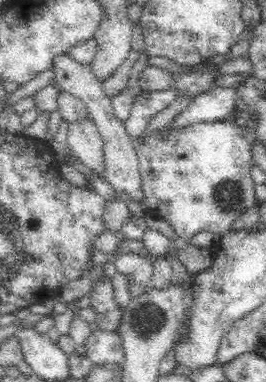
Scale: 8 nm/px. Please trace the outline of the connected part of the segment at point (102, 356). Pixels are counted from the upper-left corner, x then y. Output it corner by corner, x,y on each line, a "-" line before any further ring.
91,330
89,335
83,338
81,346
92,363
119,363
125,358
124,339
120,331

